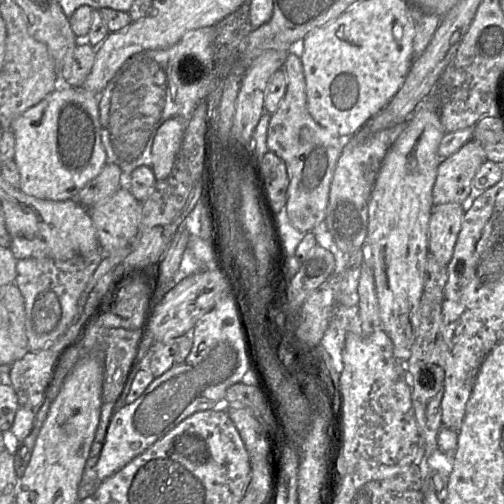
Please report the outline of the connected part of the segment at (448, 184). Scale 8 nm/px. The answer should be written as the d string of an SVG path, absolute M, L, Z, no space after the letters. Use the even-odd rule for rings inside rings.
M475 139L442 159L432 189L433 206L445 203L462 205L471 191L478 168L485 160L484 149Z

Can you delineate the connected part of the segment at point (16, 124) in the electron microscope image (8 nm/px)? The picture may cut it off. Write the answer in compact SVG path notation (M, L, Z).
M59 84L58 88L47 95L42 101L35 106L27 109L13 120L10 130L15 136L15 154L14 161L17 165L20 174L20 187L19 189L30 196L39 199L65 201L68 199L75 199L80 190L92 179L94 179L103 169L107 162L107 155L101 141L101 123L99 117L99 95L86 90L82 86L72 87L64 84Z

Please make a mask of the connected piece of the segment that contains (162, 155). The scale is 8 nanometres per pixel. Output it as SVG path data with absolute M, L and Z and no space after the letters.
M170 118L163 122L153 139L152 170L156 180L168 177L181 147L188 122L181 118Z

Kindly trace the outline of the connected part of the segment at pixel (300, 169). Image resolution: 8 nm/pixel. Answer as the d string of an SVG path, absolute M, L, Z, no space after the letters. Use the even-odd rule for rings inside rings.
M302 41L292 46L282 67L287 77L287 86L278 109L271 114L267 146L269 151L286 163L289 184L285 209L289 221L295 229L307 233L325 218L334 169L348 138L331 133L309 113L301 53ZM302 128L308 128L311 132L311 140L307 143L300 142L299 134Z

